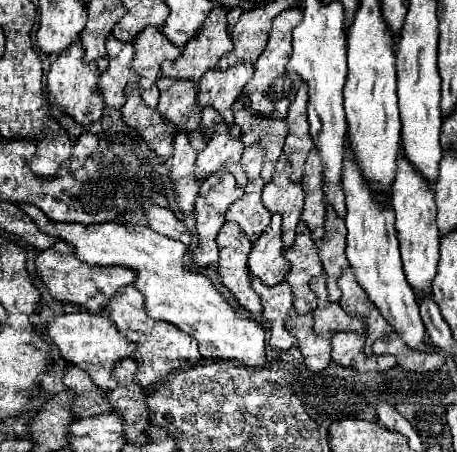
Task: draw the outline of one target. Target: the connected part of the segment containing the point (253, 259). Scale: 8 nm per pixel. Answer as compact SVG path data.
M272 216L270 224L264 228L262 236L254 242L252 252L248 256L248 272L258 278L262 284L274 286L284 282L290 262L284 258L282 240L280 240L280 216Z

